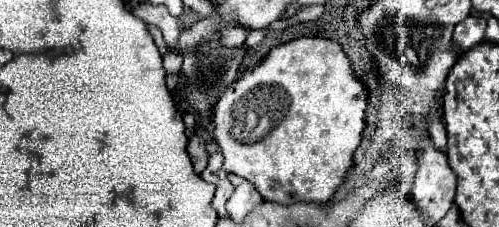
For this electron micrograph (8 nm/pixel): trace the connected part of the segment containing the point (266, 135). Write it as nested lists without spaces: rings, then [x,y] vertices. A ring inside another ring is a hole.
[[[298,38],[286,44],[280,44],[276,48],[270,50],[270,54],[256,66],[250,70],[244,70],[236,82],[232,82],[230,86],[226,86],[224,94],[220,96],[218,104],[214,106],[214,114],[212,114],[212,122],[214,122],[214,140],[220,146],[222,154],[224,154],[224,170],[238,174],[242,178],[246,178],[248,182],[252,182],[256,186],[256,190],[262,194],[264,200],[270,202],[278,202],[278,204],[294,204],[294,202],[314,202],[314,204],[326,204],[334,190],[340,186],[340,182],[344,180],[346,172],[352,166],[352,154],[360,144],[360,134],[364,130],[364,110],[368,104],[368,92],[362,86],[362,82],[354,76],[354,70],[350,66],[350,60],[346,58],[346,54],[342,52],[342,48],[326,38]]]

